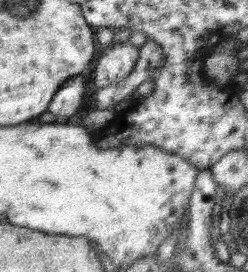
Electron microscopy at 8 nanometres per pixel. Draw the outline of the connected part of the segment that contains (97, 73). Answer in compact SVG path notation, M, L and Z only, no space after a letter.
M130 40L108 46L94 69L94 83L97 89L123 81L134 69L138 56L139 49Z

